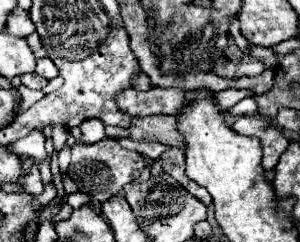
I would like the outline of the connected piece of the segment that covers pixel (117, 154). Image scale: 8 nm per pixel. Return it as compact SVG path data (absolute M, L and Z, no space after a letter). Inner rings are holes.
M103 138L95 144L83 144L83 142L75 142L73 148L73 160L71 166L67 170L67 176L77 184L77 190L83 194L89 194L93 200L97 202L107 202L109 198L117 196L121 192L121 188L129 182L133 182L133 170L143 170L145 166L149 166L141 154L131 152L121 148L115 140L111 138Z

